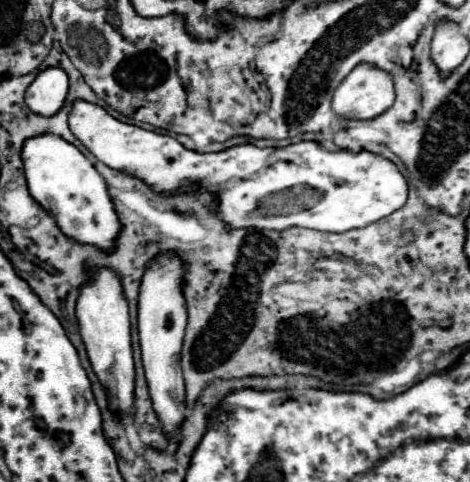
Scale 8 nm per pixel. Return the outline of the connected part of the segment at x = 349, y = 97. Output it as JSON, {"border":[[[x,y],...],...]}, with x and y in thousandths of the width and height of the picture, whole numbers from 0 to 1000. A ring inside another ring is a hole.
{"border":[[[779,129],[762,133],[711,187],[706,199],[706,228],[728,245],[749,249],[787,249],[826,228],[838,212],[838,166],[821,145],[804,145],[804,137],[779,137]]]}

